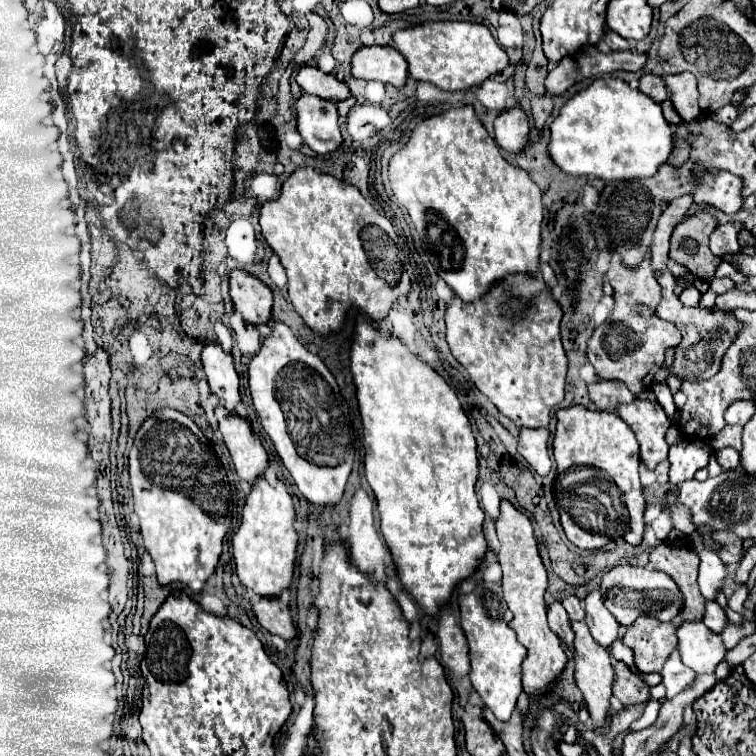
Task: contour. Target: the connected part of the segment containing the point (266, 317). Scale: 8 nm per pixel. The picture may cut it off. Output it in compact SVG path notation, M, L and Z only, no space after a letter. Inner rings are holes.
M246 271L230 273L230 297L234 309L250 325L266 325L272 317L272 291Z

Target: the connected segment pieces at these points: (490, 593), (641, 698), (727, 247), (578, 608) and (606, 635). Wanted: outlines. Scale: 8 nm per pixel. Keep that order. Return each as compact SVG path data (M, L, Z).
M486 581L478 583L474 591L462 593L458 603L460 603L460 623L470 645L472 687L478 691L486 707L500 721L508 721L522 693L520 673L522 673L522 659L526 657L526 647L518 643L516 633L508 627L508 623L512 621L512 611L504 603L500 585Z
M614 661L616 681L614 681L614 697L618 697L626 707L636 703L646 703L650 699L650 687L642 681L642 677L622 661Z
M722 223L718 225L712 235L710 235L710 251L714 255L726 257L726 255L738 255L740 245L738 245L738 231L734 223Z
M566 597L562 601L562 605L568 611L570 621L584 621L584 605L582 605L582 601L578 597Z
M600 591L588 593L584 603L586 603L586 625L592 637L596 639L598 645L610 649L610 645L618 639L620 623L616 623L616 619L612 619L612 613L604 607Z

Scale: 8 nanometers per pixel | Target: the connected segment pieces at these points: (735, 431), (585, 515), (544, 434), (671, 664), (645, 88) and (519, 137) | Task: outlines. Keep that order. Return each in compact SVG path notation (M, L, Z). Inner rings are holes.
M726 425L712 441L712 449L722 449L722 447L732 447L736 451L740 451L742 443L740 443L740 431L742 427L740 425Z
M582 405L560 409L556 413L556 419L558 419L558 425L556 425L552 447L554 447L554 459L558 469L556 469L554 493L558 495L556 509L560 513L560 521L568 541L578 549L602 549L604 545L616 541L618 537L622 537L630 545L640 545L642 533L646 527L646 521L644 521L646 501L644 501L642 483L638 477L640 451L632 429L616 413L604 413Z
M520 429L518 435L518 453L540 477L546 477L552 467L548 457L548 435L548 429Z
M674 651L668 657L660 675L662 675L662 683L666 685L666 699L676 697L680 691L688 687L688 683L692 683L692 679L696 679L696 673L682 663L678 651Z
M644 75L640 79L640 89L642 93L646 93L648 97L652 97L656 103L662 103L666 99L670 99L670 91L664 83L662 77L656 77L656 75Z
M514 107L498 115L494 121L494 131L496 131L496 143L500 145L500 149L508 153L518 153L526 149L530 143L528 117L520 107Z

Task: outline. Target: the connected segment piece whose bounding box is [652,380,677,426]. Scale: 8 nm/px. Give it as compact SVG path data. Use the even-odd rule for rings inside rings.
M664 380L656 385L653 385L652 391L655 393L657 401L662 405L671 426L673 426L673 416L677 411L673 396L667 386L667 381Z

